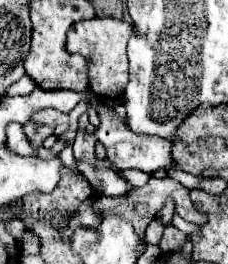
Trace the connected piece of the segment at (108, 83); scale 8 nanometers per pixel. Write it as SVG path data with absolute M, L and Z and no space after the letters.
M95 17L89 21L79 21L75 23L69 33L67 33L67 49L71 53L81 53L85 59L91 59L89 63L89 87L93 93L103 95L123 95L123 89L127 85L129 77L129 61L127 61L127 41L131 37L131 25L121 21L121 19L111 19L111 17Z

